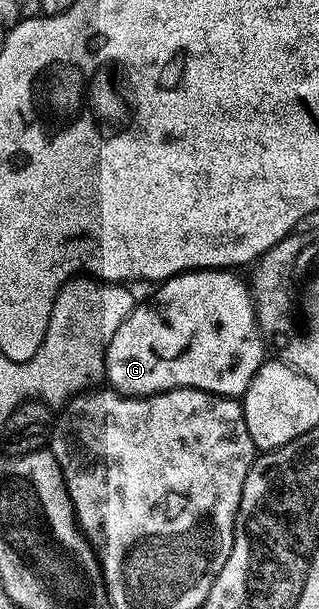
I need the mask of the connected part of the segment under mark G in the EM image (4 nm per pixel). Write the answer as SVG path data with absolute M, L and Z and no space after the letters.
M209 268L180 272L162 281L151 300L136 303L125 322L117 326L105 354L105 380L110 387L132 398L153 396L174 388L196 388L218 396L242 397L265 359L252 289L234 271Z

